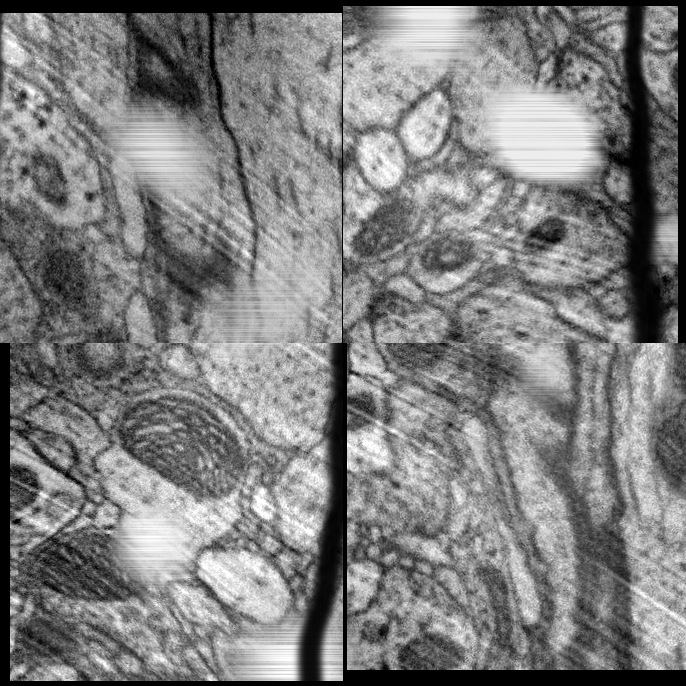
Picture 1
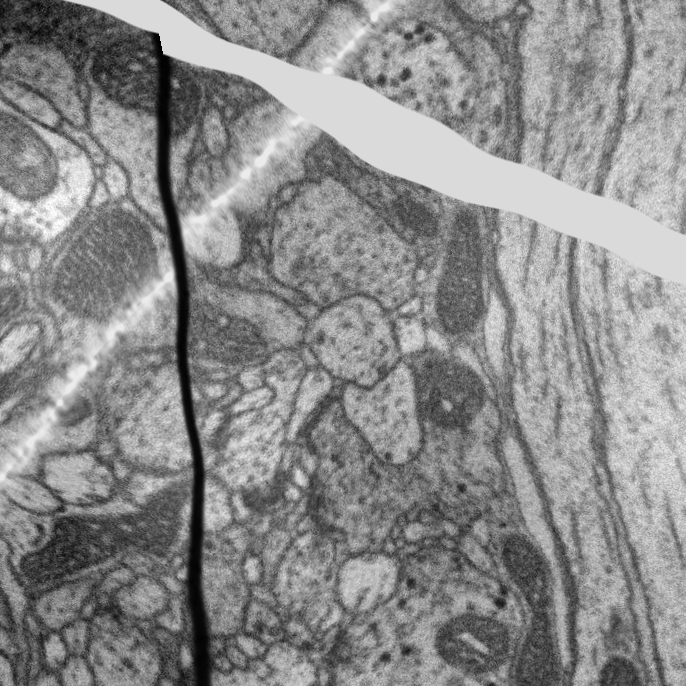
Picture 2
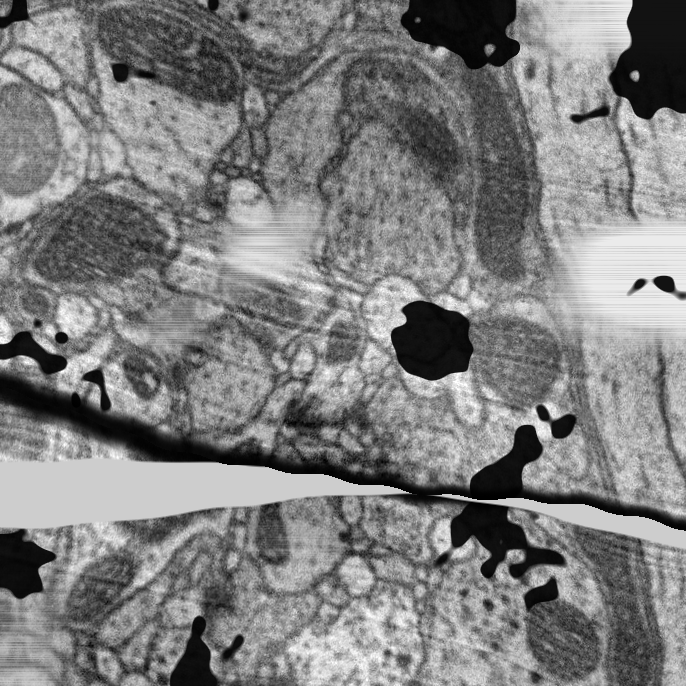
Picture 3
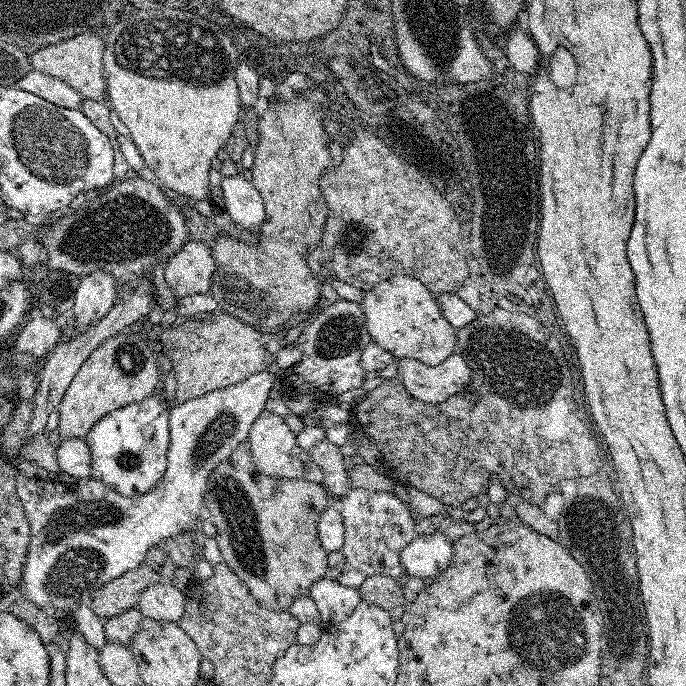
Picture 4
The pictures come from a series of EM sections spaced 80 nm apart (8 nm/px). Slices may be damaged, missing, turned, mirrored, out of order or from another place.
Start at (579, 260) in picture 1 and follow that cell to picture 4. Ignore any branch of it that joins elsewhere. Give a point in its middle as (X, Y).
(271, 537)

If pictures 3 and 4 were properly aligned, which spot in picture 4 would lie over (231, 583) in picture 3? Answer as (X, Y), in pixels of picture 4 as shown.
(211, 589)

